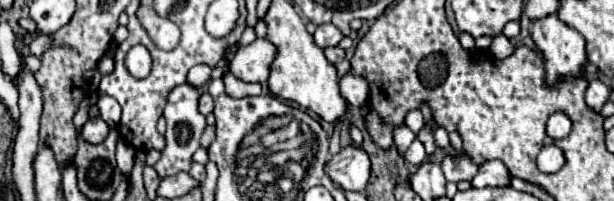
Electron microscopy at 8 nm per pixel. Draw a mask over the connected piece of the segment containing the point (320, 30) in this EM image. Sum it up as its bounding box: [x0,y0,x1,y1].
[313,24,343,48]

